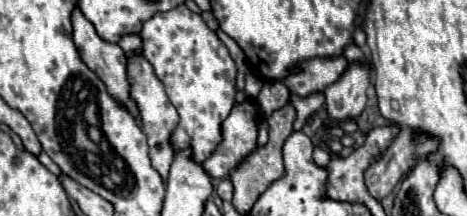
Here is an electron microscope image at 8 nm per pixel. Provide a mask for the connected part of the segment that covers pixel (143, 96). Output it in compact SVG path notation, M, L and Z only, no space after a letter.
M129 34L129 36L123 36L119 46L123 48L125 56L127 56L127 72L129 72L129 80L131 80L131 96L133 100L137 102L139 106L139 112L141 112L141 120L143 120L143 132L149 140L149 156L151 156L151 164L153 168L161 174L163 182L165 178L169 176L169 168L173 164L173 150L171 150L171 144L169 144L169 134L173 132L173 128L177 126L177 110L175 106L169 102L165 90L163 90L163 84L159 82L159 78L155 76L151 64L139 54L141 52L141 38L135 36L135 34Z

